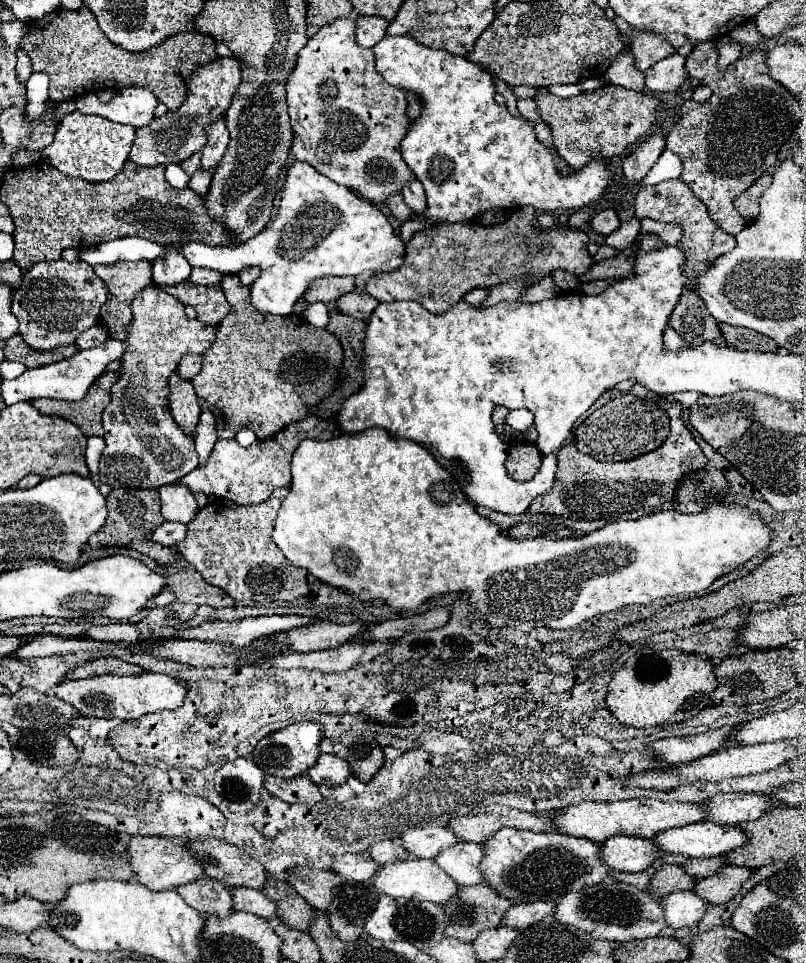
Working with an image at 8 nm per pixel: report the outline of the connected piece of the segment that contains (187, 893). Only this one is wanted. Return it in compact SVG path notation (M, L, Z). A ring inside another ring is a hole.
M209 877L197 879L187 885L179 885L175 891L185 899L187 905L199 909L199 913L205 915L225 917L233 909L229 889L223 887L223 883Z

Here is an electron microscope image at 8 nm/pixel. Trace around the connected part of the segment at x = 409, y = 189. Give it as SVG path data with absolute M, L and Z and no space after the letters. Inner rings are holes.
M419 181L407 183L407 185L403 187L403 199L405 199L405 205L407 205L415 215L423 215L423 213L427 211L425 193L423 193Z

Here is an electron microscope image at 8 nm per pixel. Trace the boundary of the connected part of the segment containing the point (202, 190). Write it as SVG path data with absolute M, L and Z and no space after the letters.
M197 169L197 171L195 171L195 175L189 179L189 189L193 189L197 195L205 197L205 195L209 193L211 181L213 181L213 171Z

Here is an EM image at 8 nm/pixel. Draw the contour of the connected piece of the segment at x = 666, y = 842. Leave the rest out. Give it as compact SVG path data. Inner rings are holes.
M701 821L657 833L653 841L665 853L713 857L741 847L745 843L745 833L739 827L721 827L709 821Z

